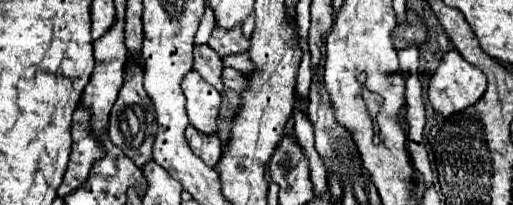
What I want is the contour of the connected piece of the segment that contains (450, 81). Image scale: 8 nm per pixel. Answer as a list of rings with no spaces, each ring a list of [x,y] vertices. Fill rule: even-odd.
[[[456,49],[448,51],[442,57],[438,69],[434,71],[434,75],[430,77],[430,83],[428,83],[428,99],[430,99],[432,107],[438,113],[442,113],[444,117],[474,105],[484,95],[484,91],[486,91],[486,75],[478,67],[470,65]]]

